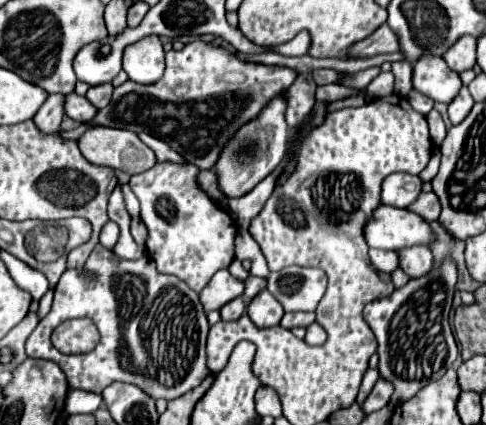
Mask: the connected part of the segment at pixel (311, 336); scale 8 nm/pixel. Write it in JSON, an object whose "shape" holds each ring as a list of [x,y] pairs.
{"shape":[[[315,321],[307,327],[307,335],[305,335],[305,341],[309,345],[317,345],[317,343],[325,343],[325,329]]]}

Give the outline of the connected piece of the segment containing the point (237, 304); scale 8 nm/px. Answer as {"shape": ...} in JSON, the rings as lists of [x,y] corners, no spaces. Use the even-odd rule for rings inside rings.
{"shape":[[[241,297],[229,301],[225,307],[221,307],[221,319],[223,321],[235,321],[245,313],[245,303]]]}

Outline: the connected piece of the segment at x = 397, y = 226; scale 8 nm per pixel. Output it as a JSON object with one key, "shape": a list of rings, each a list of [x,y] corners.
{"shape":[[[379,205],[363,227],[365,243],[373,249],[399,251],[417,243],[429,245],[435,237],[429,223],[407,209]]]}

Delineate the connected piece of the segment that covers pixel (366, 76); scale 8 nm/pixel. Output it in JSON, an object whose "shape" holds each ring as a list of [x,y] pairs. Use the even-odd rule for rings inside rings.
{"shape":[[[371,67],[371,69],[359,71],[359,73],[355,73],[355,75],[351,77],[351,87],[353,87],[353,89],[363,91],[363,89],[371,83],[371,79],[373,79],[373,77],[377,77],[379,73],[381,73],[381,69],[379,69],[379,67]]]}

